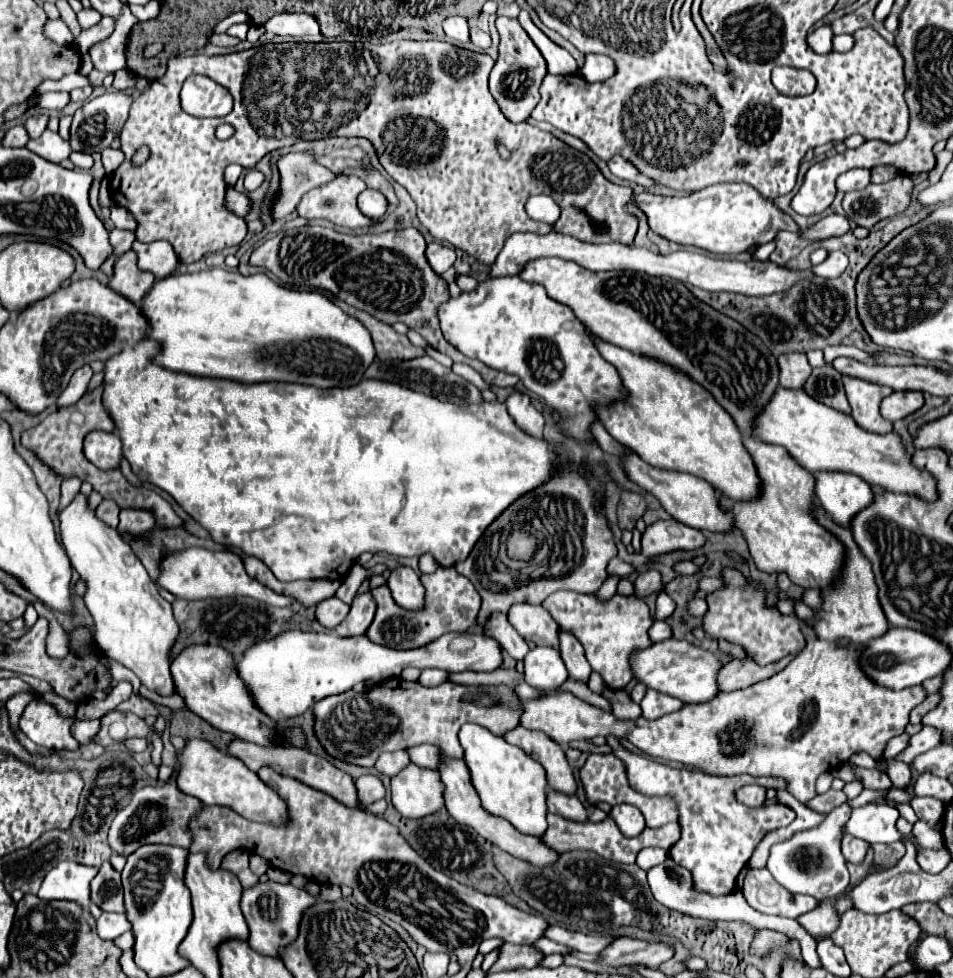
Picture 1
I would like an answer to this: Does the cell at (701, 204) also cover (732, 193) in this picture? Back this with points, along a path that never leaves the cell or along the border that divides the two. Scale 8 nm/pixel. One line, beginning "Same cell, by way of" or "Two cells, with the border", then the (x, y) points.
Same cell, by way of (716, 212)

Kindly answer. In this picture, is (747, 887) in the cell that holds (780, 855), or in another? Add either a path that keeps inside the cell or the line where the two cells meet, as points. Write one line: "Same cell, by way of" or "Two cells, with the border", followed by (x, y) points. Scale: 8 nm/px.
Two cells, with the border (765, 867), (768, 869), (769, 875), (772, 875), (773, 879), (781, 887), (788, 890), (789, 893), (811, 896), (817, 900), (817, 903)

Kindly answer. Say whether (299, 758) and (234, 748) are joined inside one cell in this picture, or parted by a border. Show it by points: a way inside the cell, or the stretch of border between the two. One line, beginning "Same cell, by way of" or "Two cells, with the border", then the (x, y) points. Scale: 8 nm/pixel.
Same cell, by way of (267, 755)

